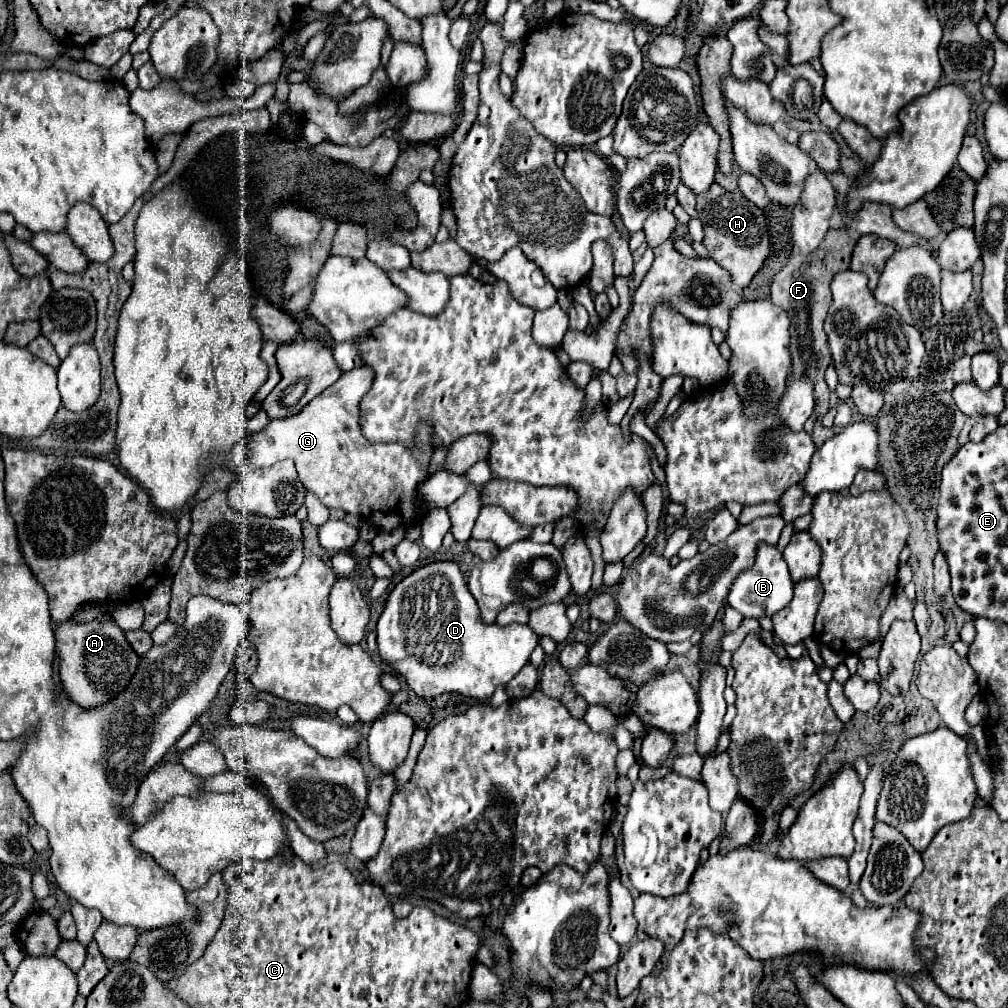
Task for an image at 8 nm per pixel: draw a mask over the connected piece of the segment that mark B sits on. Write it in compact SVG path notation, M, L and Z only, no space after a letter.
M760 544L756 564L748 572L740 574L740 580L736 580L736 584L728 596L728 604L732 608L736 608L744 618L772 616L780 608L784 608L788 604L788 600L792 600L792 588L794 588L794 582L790 578L782 552L778 552L776 546Z

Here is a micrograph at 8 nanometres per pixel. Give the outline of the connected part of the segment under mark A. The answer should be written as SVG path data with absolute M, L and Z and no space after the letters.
M66 620L62 624L56 626L56 654L60 658L60 680L64 690L68 692L68 696L80 704L80 706L100 706L104 702L108 702L114 694L122 692L130 678L136 672L138 660L140 656L132 650L132 646L128 644L124 632L114 624L114 620L106 620L106 622L74 622L74 620Z

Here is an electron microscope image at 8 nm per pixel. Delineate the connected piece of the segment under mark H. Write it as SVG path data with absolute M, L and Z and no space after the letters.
M712 184L708 192L696 196L698 218L704 226L704 248L708 250L710 258L716 260L724 270L730 272L732 282L738 288L746 288L754 274L762 268L768 252L770 242L766 236L766 218L764 212L754 206L750 200L742 196L738 190L726 190L720 184Z

